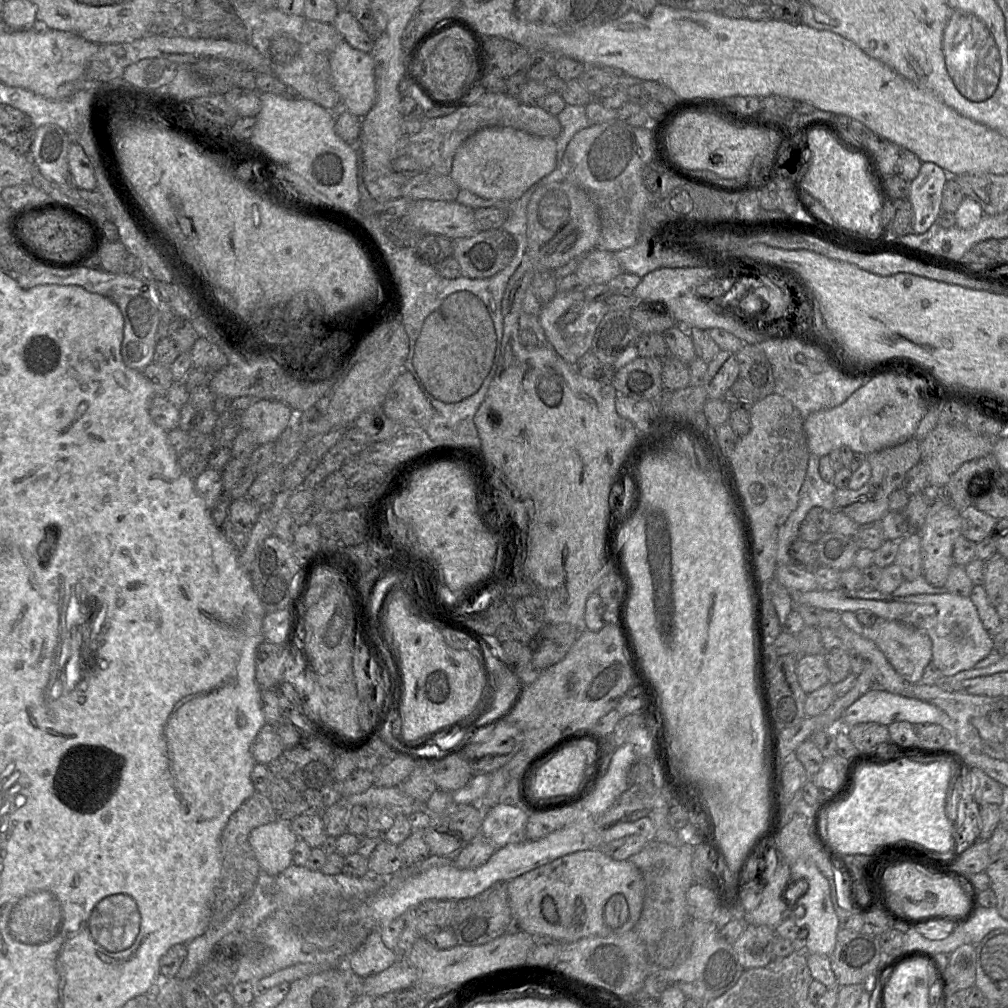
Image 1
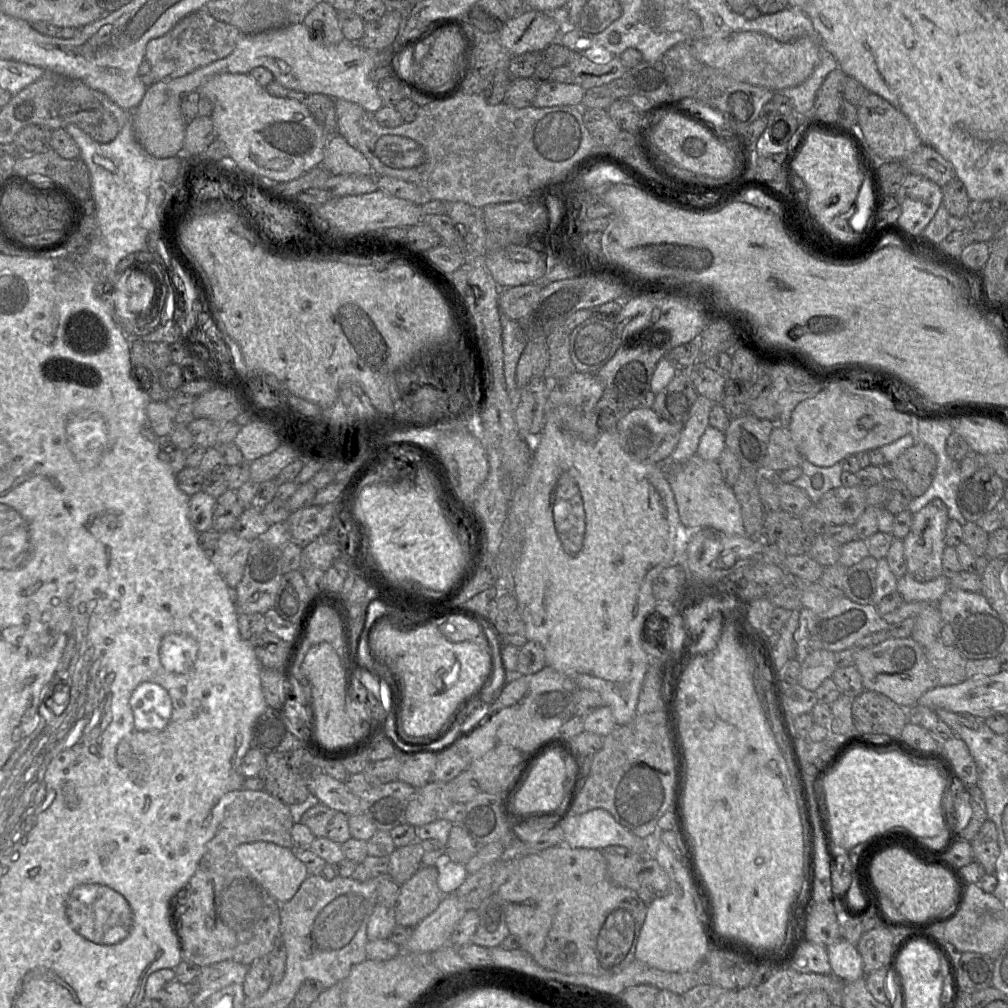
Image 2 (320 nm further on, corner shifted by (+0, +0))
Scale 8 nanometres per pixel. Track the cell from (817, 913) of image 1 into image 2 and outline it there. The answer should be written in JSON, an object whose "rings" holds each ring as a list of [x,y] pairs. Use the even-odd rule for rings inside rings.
{"rings":[[[839,939],[827,946],[832,973],[844,982],[855,981],[865,977],[864,966],[856,945]]]}

